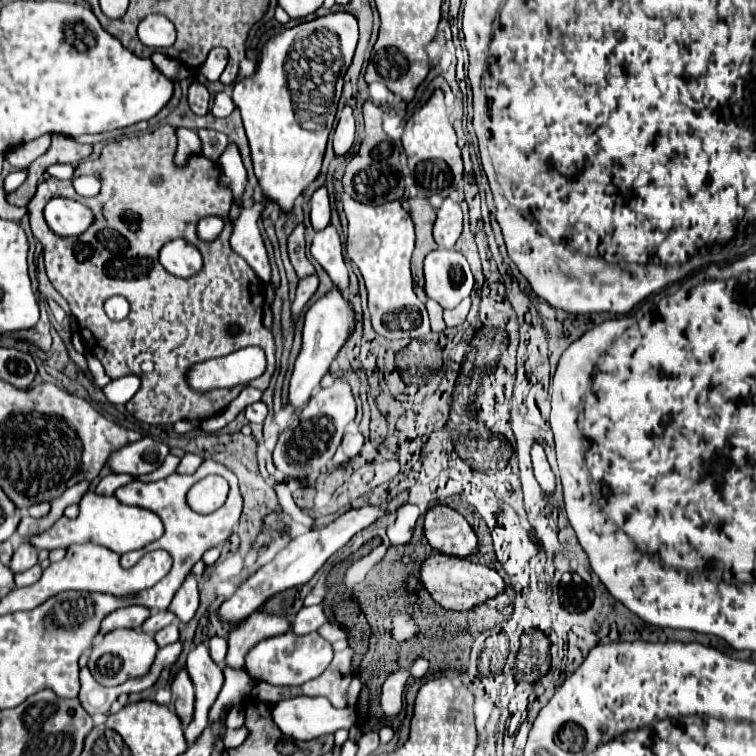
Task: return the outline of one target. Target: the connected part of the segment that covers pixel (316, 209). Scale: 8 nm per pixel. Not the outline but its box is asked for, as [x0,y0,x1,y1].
[310,187,330,231]

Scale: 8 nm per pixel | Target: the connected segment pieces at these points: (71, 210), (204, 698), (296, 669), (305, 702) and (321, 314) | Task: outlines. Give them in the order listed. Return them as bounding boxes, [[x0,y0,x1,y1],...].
[[44,199,94,237],[184,645,224,745],[244,631,332,685],[272,697,356,741],[288,289,354,413]]

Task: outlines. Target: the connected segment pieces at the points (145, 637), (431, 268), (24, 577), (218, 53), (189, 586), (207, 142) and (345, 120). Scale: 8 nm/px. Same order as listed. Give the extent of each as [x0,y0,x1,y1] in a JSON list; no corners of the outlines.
[[88,629,158,687],[424,249,474,309],[14,565,42,587],[200,47,228,81],[170,573,198,621],[196,129,228,161],[334,105,356,155]]

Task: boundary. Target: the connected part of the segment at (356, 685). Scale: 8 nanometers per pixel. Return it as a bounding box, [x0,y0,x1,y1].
[347,674,362,707]

